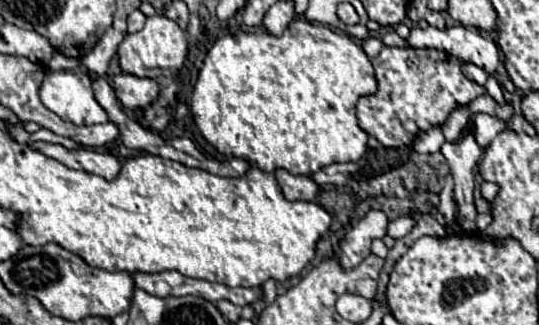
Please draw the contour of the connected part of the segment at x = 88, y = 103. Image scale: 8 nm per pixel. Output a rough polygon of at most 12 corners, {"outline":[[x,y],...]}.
{"outline":[[46,71],[42,103],[74,125],[108,123],[92,79]]}

